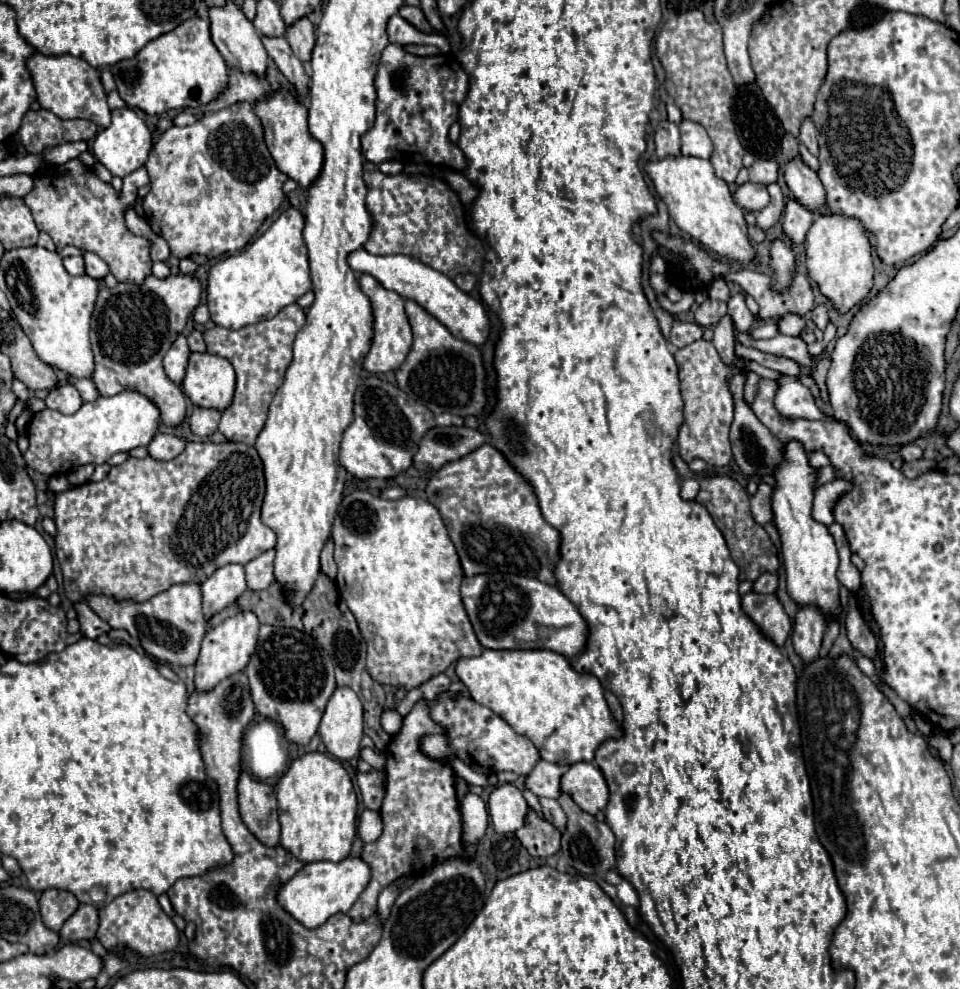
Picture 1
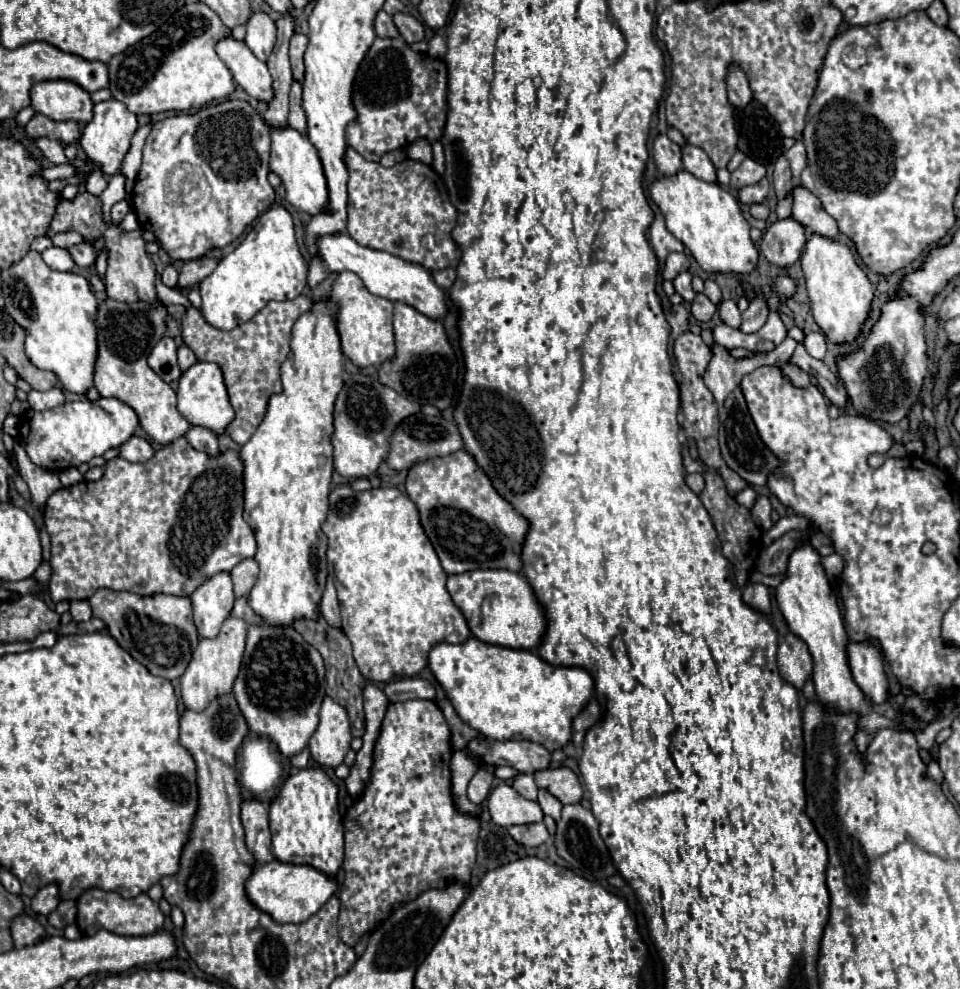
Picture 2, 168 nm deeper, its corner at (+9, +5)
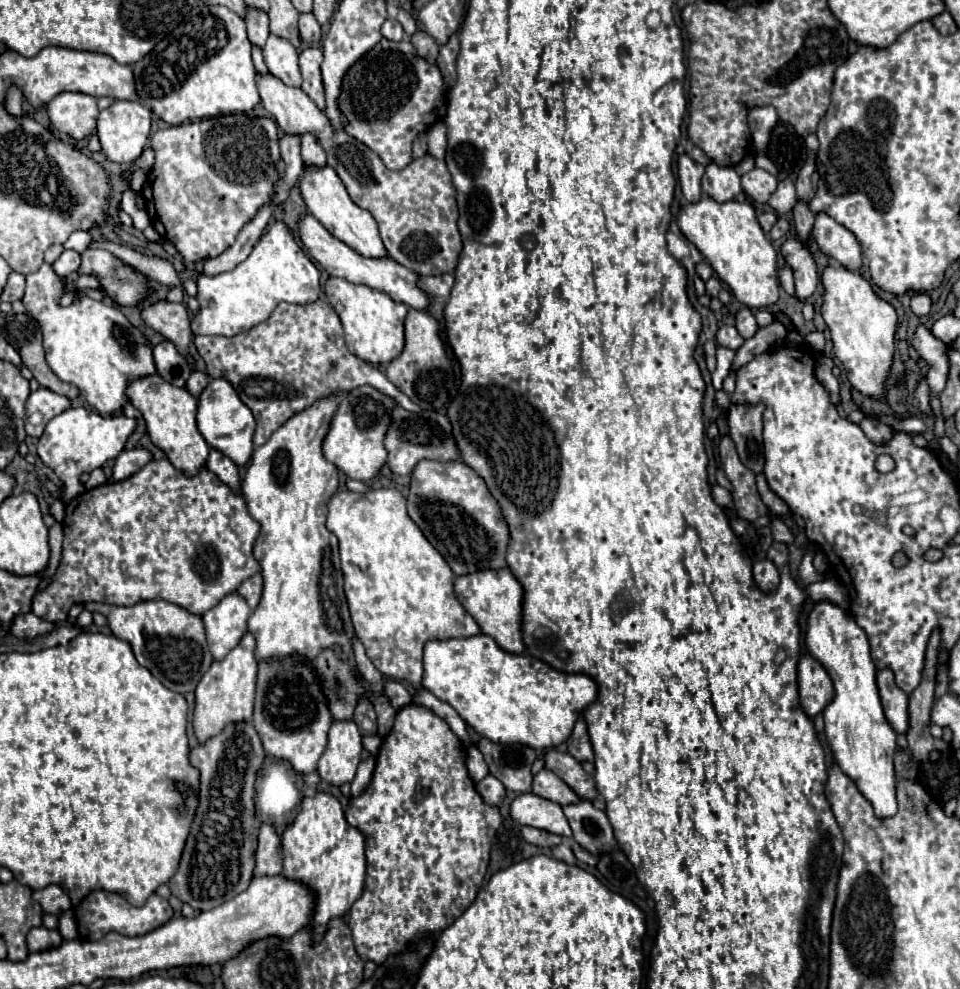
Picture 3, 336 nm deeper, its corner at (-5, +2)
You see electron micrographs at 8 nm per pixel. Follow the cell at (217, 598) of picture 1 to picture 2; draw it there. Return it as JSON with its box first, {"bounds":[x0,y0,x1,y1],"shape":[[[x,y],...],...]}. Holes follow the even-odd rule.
{"bounds":[192,573,234,639],"shape":[[[218,573],[210,577],[204,585],[200,585],[192,597],[194,607],[194,623],[198,635],[204,639],[214,639],[224,623],[224,619],[232,611],[234,593],[232,593],[232,579],[228,573]]]}

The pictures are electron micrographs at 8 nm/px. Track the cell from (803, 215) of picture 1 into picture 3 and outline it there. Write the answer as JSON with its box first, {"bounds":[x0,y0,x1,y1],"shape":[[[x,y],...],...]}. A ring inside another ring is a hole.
{"bounds":[780,238,818,300],"shape":[[[786,238],[786,242],[780,248],[780,254],[786,266],[790,266],[794,272],[796,298],[800,300],[810,298],[818,284],[818,270],[816,270],[814,254],[810,252],[810,248],[798,238]]]}

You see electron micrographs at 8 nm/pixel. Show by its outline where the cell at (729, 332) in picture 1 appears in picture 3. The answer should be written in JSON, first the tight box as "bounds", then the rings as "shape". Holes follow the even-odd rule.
{"bounds":[728,404,764,474],"shape":[[[730,404],[728,428],[736,444],[742,464],[754,474],[764,472],[764,442],[762,442],[762,404]]]}

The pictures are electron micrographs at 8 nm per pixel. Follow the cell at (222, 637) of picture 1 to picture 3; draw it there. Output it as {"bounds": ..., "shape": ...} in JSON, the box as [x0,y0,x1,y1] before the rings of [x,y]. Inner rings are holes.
{"bounds":[194,632,258,742],"shape":[[[246,632],[236,648],[232,648],[226,658],[212,662],[208,672],[196,686],[196,706],[194,706],[194,732],[198,742],[212,738],[222,732],[226,722],[250,720],[254,710],[254,688],[256,688],[256,670],[258,660],[254,654],[254,636]]]}

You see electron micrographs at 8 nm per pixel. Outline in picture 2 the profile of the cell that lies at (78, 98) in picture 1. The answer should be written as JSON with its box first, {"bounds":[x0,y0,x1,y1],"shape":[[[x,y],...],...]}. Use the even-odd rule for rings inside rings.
{"bounds":[32,81,92,123],"shape":[[[42,81],[32,87],[34,111],[54,121],[88,123],[92,119],[90,93],[72,81]]]}

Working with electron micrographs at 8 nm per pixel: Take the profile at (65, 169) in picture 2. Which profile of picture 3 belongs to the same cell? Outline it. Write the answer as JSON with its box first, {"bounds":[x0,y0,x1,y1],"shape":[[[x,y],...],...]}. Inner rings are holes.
{"bounds":[122,146,154,184],"shape":[[[148,146],[142,154],[140,154],[140,158],[138,160],[134,160],[132,164],[130,164],[130,168],[128,170],[124,170],[122,172],[122,180],[126,182],[126,184],[130,184],[130,180],[128,180],[128,176],[132,176],[138,168],[144,172],[144,174],[148,174],[148,170],[154,166],[154,148],[152,146]]]}

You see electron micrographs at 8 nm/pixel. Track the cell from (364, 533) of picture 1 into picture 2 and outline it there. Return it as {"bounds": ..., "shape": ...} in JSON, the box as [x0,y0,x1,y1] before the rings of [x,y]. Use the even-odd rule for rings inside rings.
{"bounds":[322,485,470,683],"shape":[[[344,485],[344,487],[336,487],[330,493],[330,509],[328,509],[328,517],[322,523],[322,531],[328,537],[328,565],[330,565],[330,573],[332,573],[332,581],[336,585],[338,591],[338,601],[340,601],[340,615],[342,615],[342,629],[346,633],[346,637],[352,643],[352,651],[354,651],[354,659],[356,665],[360,669],[360,673],[374,683],[388,683],[392,677],[412,677],[418,671],[422,671],[428,665],[428,653],[430,649],[440,643],[440,641],[448,641],[448,643],[464,643],[470,637],[470,629],[466,625],[464,615],[460,613],[460,609],[452,603],[448,591],[446,591],[446,573],[440,567],[438,555],[432,547],[432,543],[428,541],[428,537],[424,535],[424,529],[420,525],[420,517],[418,517],[418,509],[416,505],[398,489],[394,487],[380,487],[380,489],[370,489],[370,491],[354,491],[352,487]]]}

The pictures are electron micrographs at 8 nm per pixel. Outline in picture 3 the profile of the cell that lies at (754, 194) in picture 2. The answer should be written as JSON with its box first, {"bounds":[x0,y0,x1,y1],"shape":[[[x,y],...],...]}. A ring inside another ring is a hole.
{"bounds":[768,178,796,214],"shape":[[[790,178],[780,180],[780,182],[778,182],[778,188],[776,188],[776,192],[770,196],[768,204],[770,204],[770,206],[776,210],[776,212],[784,214],[784,212],[790,212],[790,210],[792,210],[794,202],[796,202],[796,190],[794,190],[794,182],[792,182]]]}

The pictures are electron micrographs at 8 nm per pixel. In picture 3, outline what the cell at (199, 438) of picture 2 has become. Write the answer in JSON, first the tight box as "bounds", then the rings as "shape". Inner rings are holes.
{"bounds":[206,448,240,490],"shape":[[[212,448],[206,466],[210,470],[214,470],[214,474],[218,474],[218,478],[222,478],[222,482],[230,482],[230,486],[234,486],[234,490],[240,488],[238,468],[236,468],[236,464],[226,454],[222,454],[222,452],[218,452],[218,450]]]}

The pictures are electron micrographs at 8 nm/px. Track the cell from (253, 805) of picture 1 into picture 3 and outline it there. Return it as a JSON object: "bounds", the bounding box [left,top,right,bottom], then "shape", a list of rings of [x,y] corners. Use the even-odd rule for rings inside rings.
{"bounds":[256,824,282,876],"shape":[[[262,824],[256,850],[256,876],[274,876],[282,872],[282,844],[272,824]]]}

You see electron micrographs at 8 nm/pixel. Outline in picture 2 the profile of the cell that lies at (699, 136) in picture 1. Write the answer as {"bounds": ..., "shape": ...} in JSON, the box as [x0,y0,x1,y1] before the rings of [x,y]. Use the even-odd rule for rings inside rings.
{"bounds":[682,145,716,183],"shape":[[[686,145],[682,149],[682,163],[684,169],[692,171],[692,175],[696,175],[698,179],[704,179],[706,183],[716,183],[716,167],[702,149],[694,145]]]}

